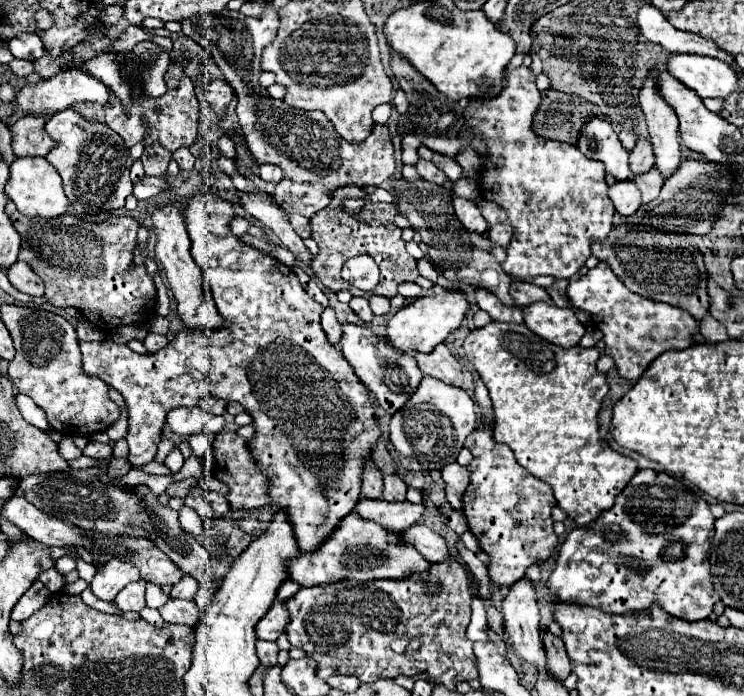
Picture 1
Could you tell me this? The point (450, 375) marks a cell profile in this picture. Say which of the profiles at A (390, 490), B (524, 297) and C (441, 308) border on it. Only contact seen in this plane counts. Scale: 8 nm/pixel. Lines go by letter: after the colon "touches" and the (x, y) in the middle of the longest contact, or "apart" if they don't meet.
A: apart
B: apart
C: touches (429, 352)

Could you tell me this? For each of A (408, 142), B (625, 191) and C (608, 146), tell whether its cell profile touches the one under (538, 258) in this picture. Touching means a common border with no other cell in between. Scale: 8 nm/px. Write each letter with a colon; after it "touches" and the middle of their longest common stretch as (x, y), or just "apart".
A: touches (416, 137)
B: touches (610, 198)
C: touches (591, 158)

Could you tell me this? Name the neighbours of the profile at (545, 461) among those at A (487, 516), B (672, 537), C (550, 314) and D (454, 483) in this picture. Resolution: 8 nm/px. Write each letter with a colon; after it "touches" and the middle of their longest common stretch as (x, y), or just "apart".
A: touches (521, 464)
B: touches (614, 502)
C: touches (547, 340)
D: apart

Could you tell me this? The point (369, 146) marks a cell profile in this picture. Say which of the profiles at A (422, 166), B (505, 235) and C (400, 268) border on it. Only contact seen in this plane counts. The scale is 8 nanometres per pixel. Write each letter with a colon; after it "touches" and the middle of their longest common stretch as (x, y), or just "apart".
A: apart
B: apart
C: touches (330, 197)

